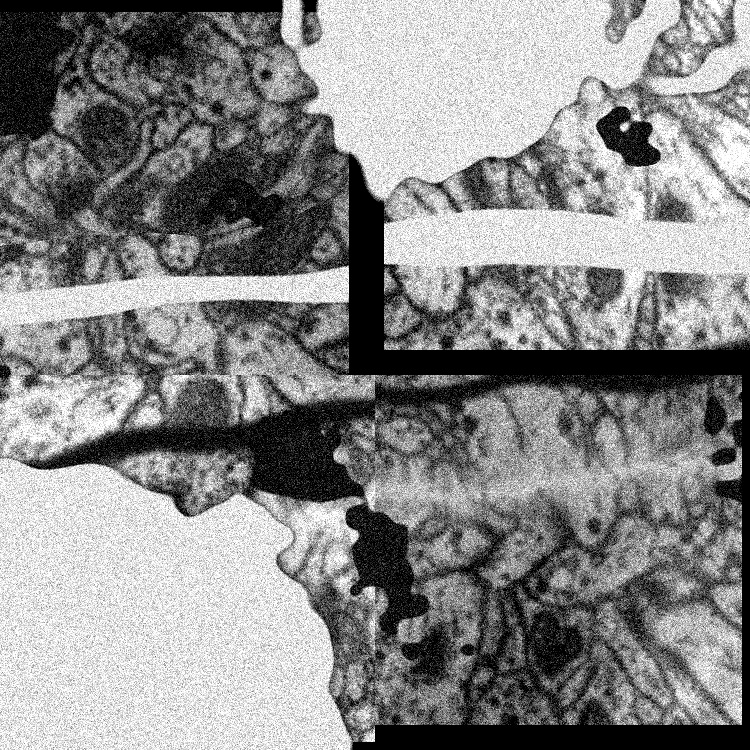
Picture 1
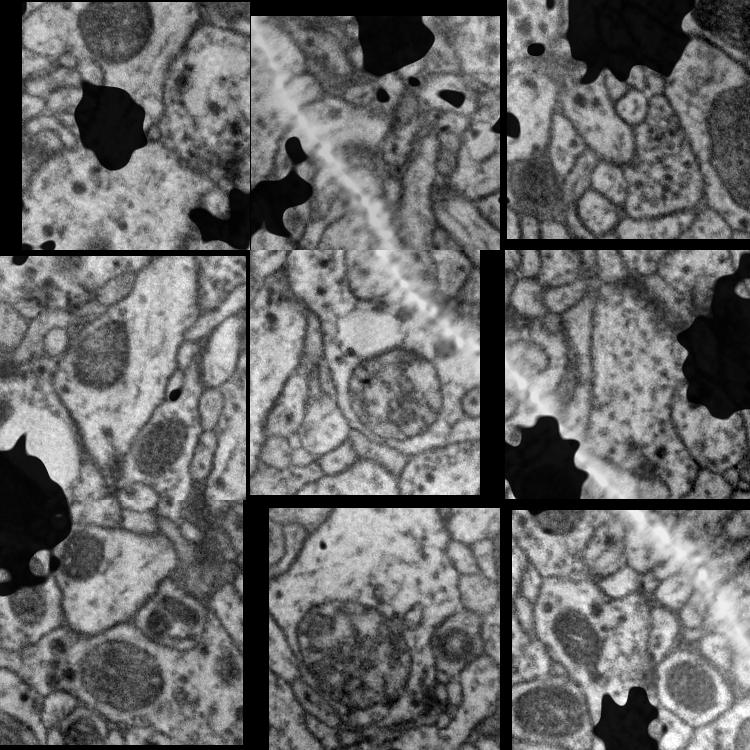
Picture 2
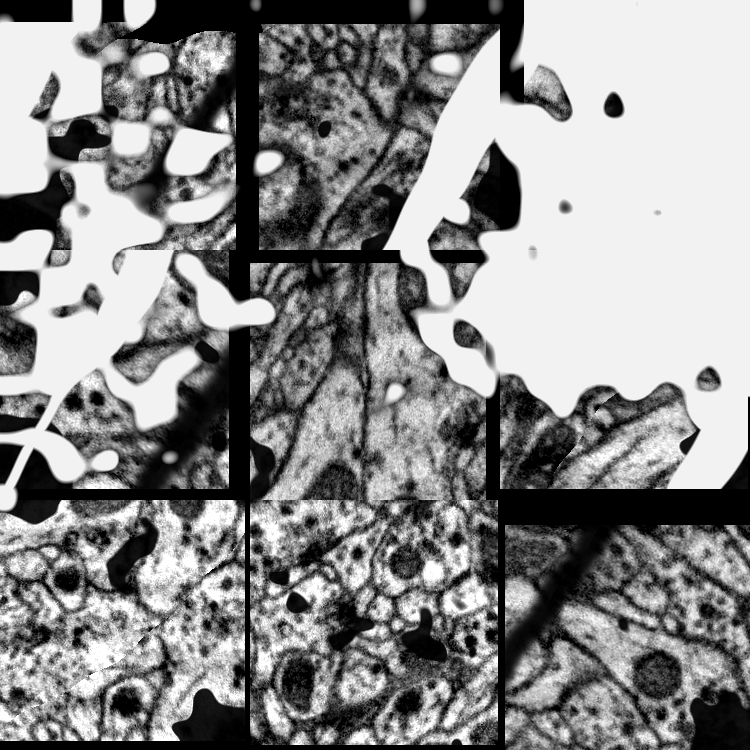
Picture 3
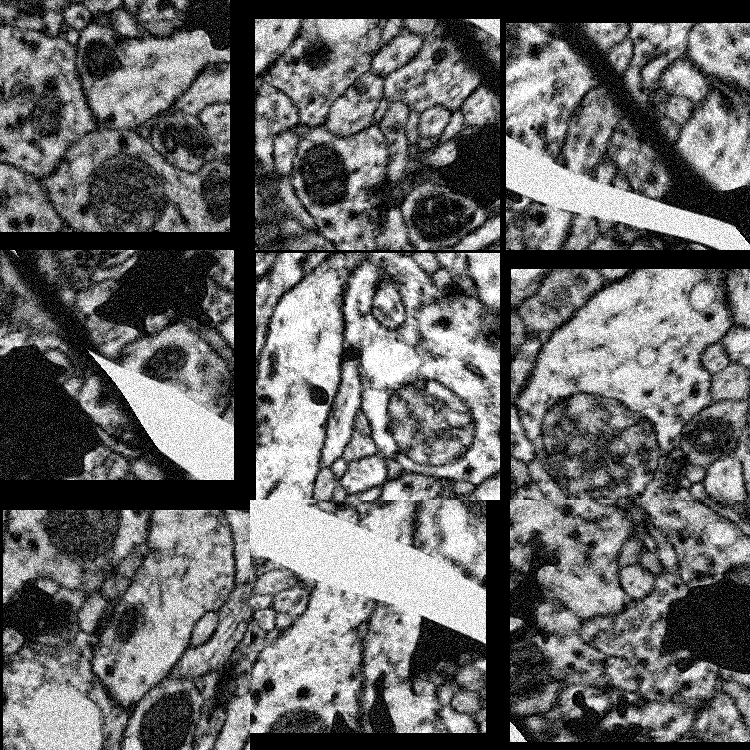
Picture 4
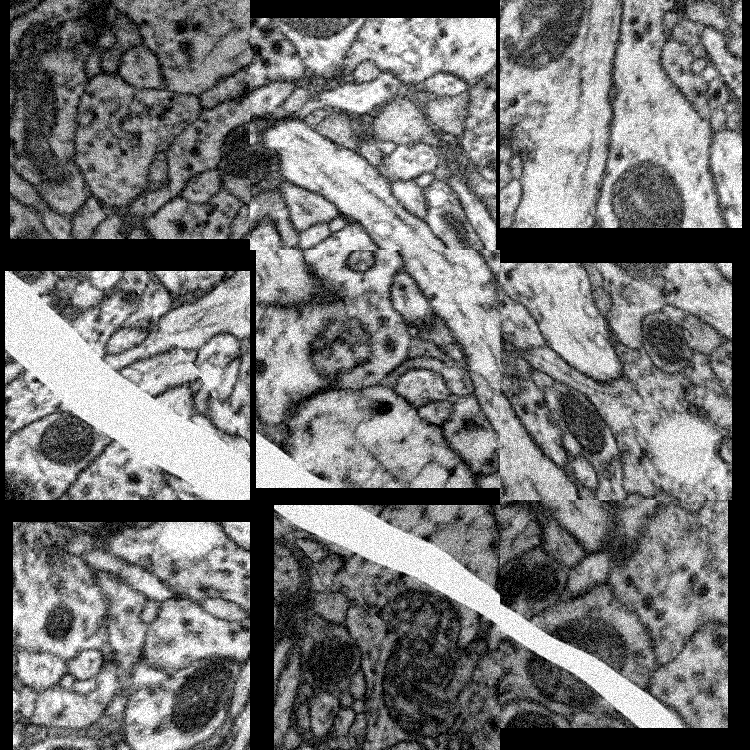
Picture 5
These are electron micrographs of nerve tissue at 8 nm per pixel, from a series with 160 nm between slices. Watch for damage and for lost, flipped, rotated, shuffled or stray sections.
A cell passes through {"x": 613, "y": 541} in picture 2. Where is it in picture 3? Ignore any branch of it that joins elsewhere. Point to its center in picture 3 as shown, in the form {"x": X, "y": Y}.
{"x": 314, "y": 615}

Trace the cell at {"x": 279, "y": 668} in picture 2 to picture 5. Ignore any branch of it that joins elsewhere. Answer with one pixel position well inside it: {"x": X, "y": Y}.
{"x": 503, "y": 534}

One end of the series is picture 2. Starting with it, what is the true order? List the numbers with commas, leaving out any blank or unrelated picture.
2, 4, 5, 3, 1

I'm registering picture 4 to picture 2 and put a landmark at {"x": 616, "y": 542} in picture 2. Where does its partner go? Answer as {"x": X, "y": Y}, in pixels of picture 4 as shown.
{"x": 380, "y": 83}

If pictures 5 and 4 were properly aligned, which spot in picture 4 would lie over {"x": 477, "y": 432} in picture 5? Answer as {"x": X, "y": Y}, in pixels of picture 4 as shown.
{"x": 552, "y": 301}

